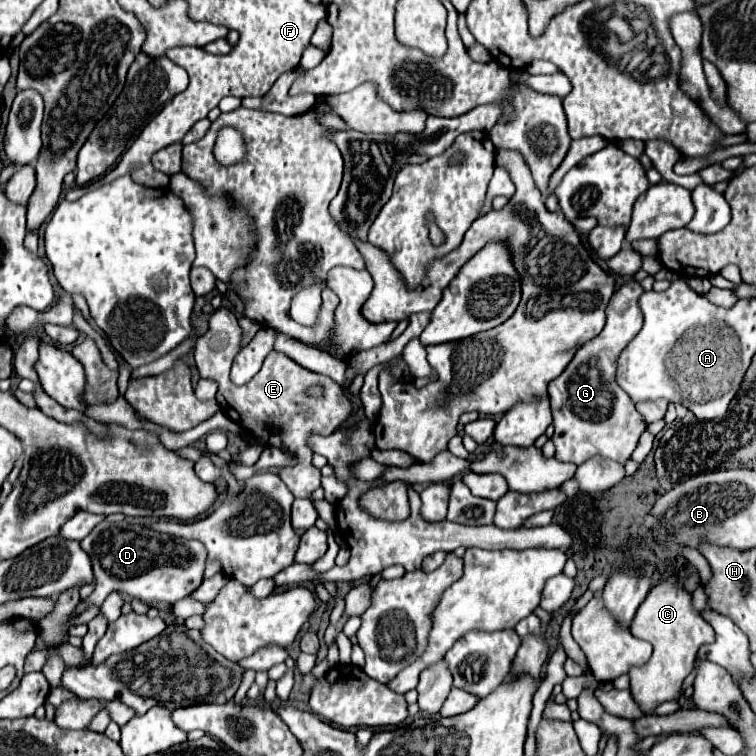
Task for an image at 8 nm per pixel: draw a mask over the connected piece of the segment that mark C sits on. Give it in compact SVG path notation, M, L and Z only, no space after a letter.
M664 581L656 585L646 601L640 605L630 633L652 643L654 651L648 663L640 667L632 667L630 675L630 693L632 699L638 703L644 715L652 715L654 709L664 701L676 701L682 691L682 681L694 669L696 651L704 643L712 643L712 627L700 617L698 611L692 607L692 597L674 581Z

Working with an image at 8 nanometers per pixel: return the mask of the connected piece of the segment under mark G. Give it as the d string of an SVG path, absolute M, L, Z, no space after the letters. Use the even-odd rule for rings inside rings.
M638 281L622 285L606 307L606 325L602 333L582 345L568 367L554 381L550 381L548 393L556 429L552 435L552 443L556 445L556 459L580 465L588 457L600 453L624 465L632 455L642 431L646 429L646 423L636 411L634 401L616 383L618 355L634 339L642 325L642 311L638 307L642 293L644 289Z

